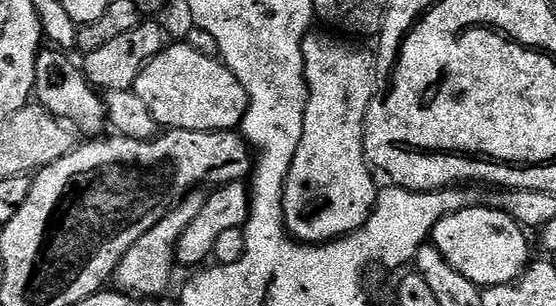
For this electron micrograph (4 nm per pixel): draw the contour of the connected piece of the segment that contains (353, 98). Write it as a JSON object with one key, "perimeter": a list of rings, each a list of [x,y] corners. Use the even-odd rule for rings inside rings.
{"perimeter":[[[310,32],[302,44],[308,103],[302,144],[284,185],[284,227],[297,242],[335,242],[360,229],[376,207],[378,185],[364,157],[364,121],[376,95],[377,55],[340,38]]]}

